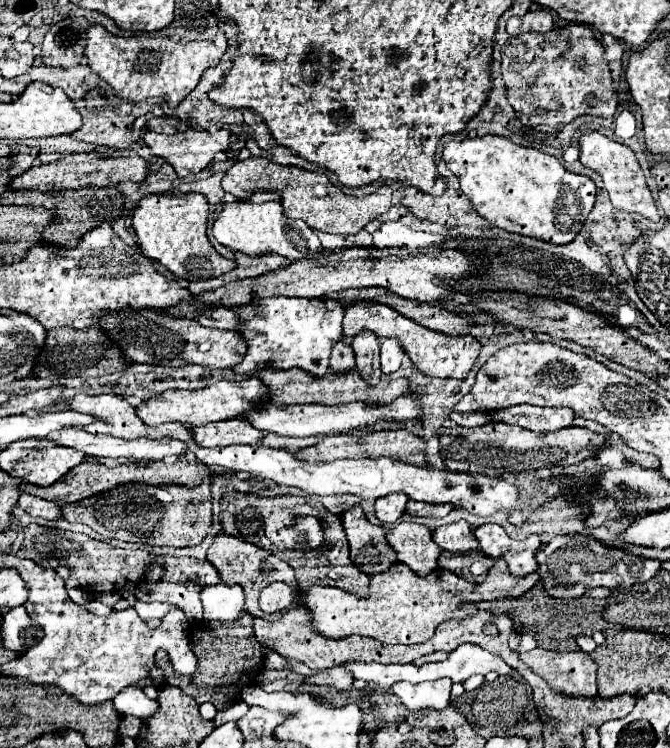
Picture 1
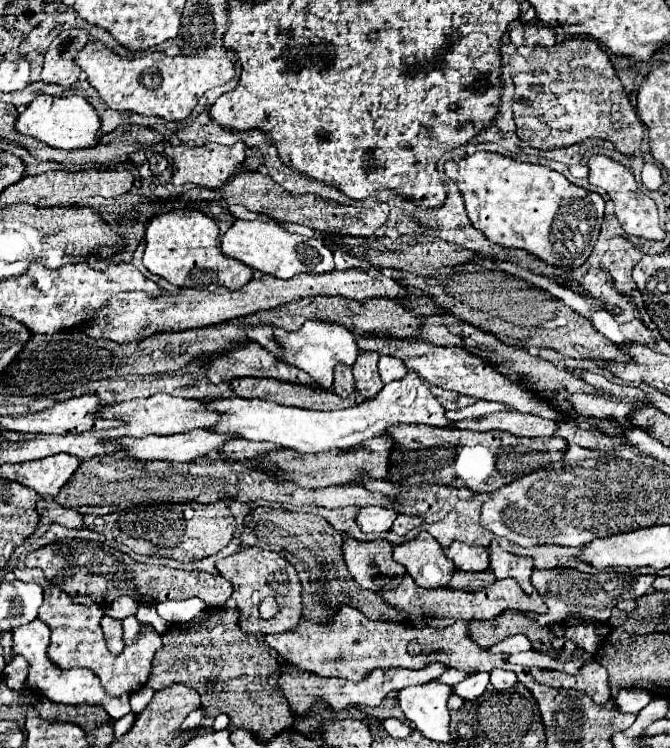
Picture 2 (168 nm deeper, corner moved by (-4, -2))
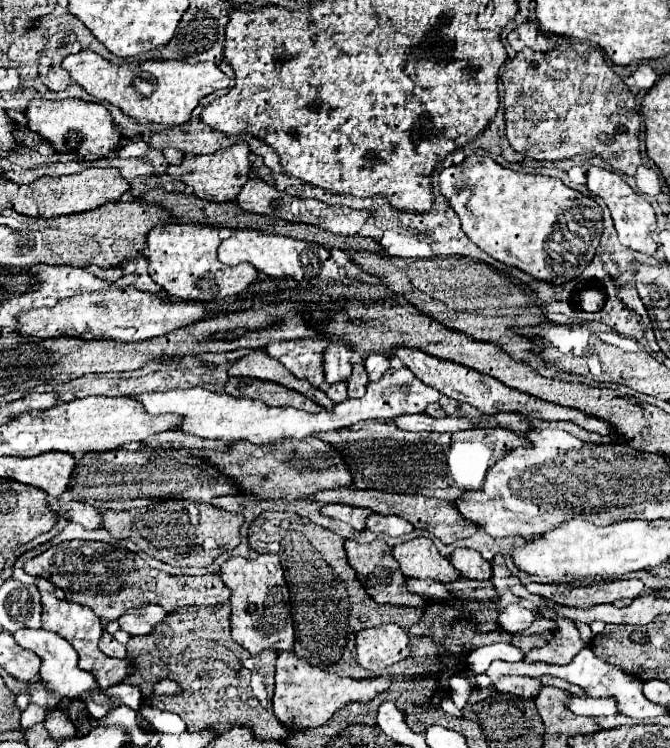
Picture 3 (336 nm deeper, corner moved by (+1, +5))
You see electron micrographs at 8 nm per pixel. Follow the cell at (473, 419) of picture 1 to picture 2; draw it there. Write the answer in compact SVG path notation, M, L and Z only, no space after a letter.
M408 372L402 380L394 380L386 384L374 398L364 400L362 404L334 410L334 412L316 412L316 410L302 410L292 406L280 406L274 402L264 402L258 398L238 398L230 396L216 396L210 398L210 406L214 412L222 412L222 420L210 428L212 432L232 432L236 438L244 440L264 440L280 444L282 448L292 448L296 452L334 452L334 450L348 450L358 446L368 438L382 436L388 426L392 424L426 424L426 426L446 426L448 418L444 416L444 408L430 392L428 384L416 374Z

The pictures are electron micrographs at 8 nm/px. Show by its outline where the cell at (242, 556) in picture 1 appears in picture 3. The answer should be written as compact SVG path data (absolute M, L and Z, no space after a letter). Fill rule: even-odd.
M273 553L257 555L255 559L245 557L229 557L221 565L221 579L231 589L231 637L245 647L249 653L259 653L263 649L275 649L275 651L291 651L293 649L293 619L291 619L291 603L289 603L289 587L283 577L283 569L279 563L279 557ZM255 603L255 613L249 613L247 607Z

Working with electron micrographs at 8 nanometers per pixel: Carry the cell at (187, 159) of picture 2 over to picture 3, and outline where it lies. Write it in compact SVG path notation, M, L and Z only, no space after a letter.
M239 141L227 149L219 149L215 153L209 155L185 155L181 159L179 165L169 165L167 167L167 175L171 175L173 179L183 181L187 187L193 189L193 193L199 199L207 199L207 201L233 201L237 197L237 193L241 191L241 185L249 179L249 145L245 141Z

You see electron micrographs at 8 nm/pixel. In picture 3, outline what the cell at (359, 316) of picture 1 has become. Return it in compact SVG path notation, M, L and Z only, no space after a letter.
M395 347L393 353L425 383L425 385L431 385L435 389L439 389L441 393L453 397L453 399L459 399L459 401L465 401L465 403L471 403L475 405L481 413L485 415L493 415L493 413L499 413L499 411L517 411L517 413L523 413L531 419L545 419L545 421L571 421L587 431L595 431L599 435L615 435L613 429L601 421L601 419L595 419L587 413L581 413L577 409L565 409L561 405L549 405L547 401L541 401L537 397L529 397L527 393L521 393L517 389L509 389L507 385L503 385L501 381L485 375L485 373L477 373L475 369L467 369L465 365L459 365L459 363L453 363L453 361L447 361L447 359L439 359L439 357L433 357L421 349L409 349L409 347Z

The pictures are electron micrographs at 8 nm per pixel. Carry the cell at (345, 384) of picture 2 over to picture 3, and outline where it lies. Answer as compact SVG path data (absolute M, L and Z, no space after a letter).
M339 381L339 383L333 383L327 391L327 397L333 401L333 403L341 403L347 399L347 383L345 381Z

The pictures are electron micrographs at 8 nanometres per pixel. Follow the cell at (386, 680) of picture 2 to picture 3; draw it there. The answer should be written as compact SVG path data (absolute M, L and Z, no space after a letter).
M295 651L279 653L277 657L277 673L275 673L275 695L273 709L281 723L285 723L291 731L303 731L309 727L319 727L327 723L327 719L345 707L351 701L369 703L377 693L383 693L391 685L391 675L379 675L373 679L349 679L329 673L321 667L311 665L307 659L297 657Z

